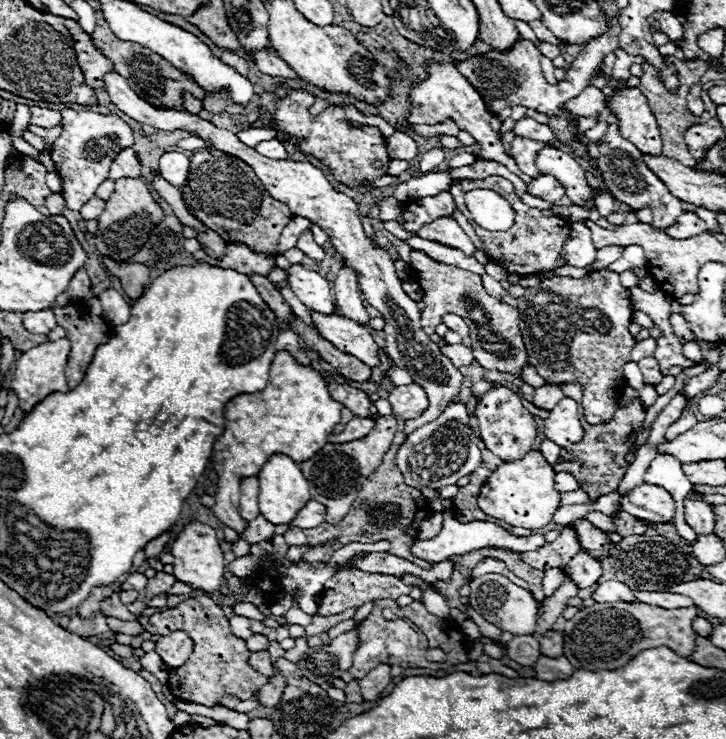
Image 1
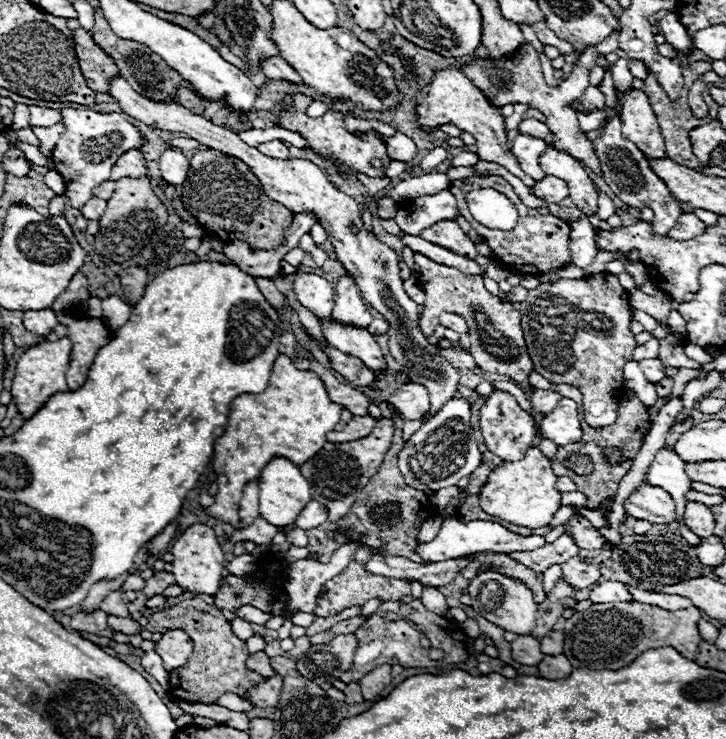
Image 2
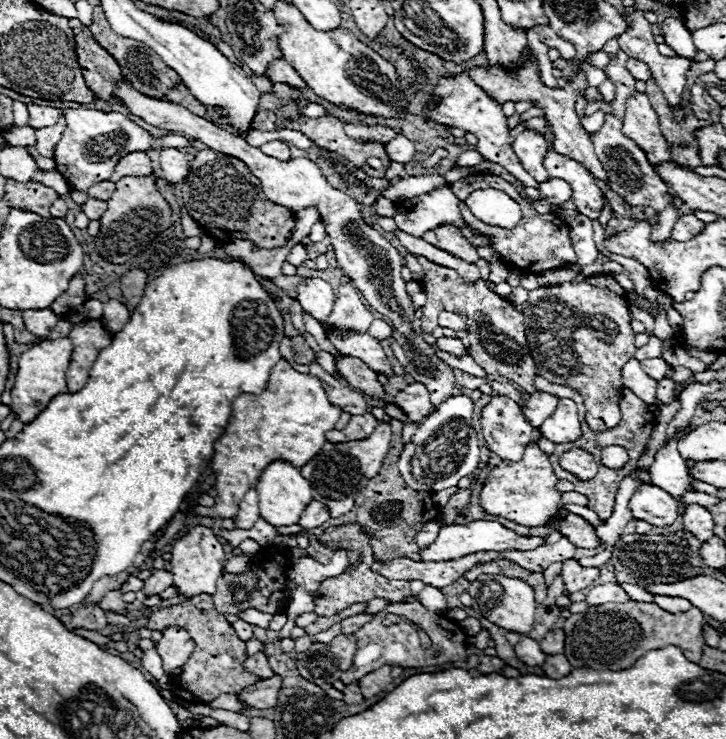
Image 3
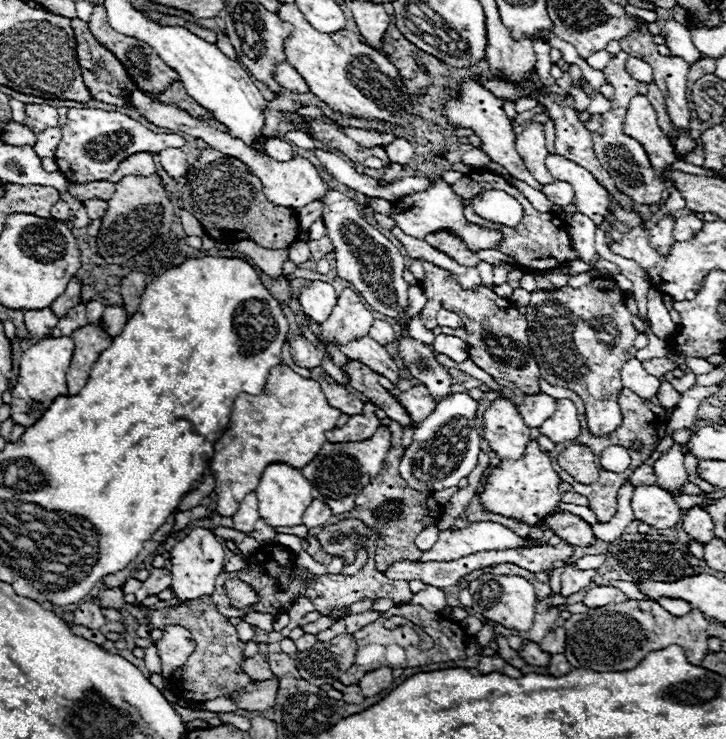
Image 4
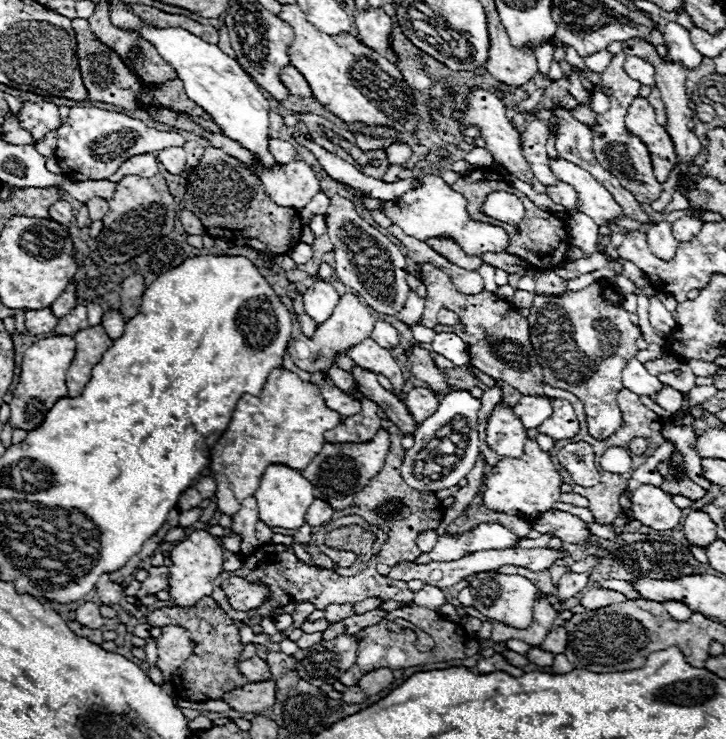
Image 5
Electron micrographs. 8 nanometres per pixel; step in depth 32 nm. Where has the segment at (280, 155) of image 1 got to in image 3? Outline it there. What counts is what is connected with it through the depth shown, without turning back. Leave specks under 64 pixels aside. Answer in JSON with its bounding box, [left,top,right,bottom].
[260,140,290,160]

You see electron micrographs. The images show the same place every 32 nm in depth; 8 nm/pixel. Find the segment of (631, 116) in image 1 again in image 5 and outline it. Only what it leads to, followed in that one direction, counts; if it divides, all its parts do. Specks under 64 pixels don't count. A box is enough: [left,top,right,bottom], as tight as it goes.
[626,98,676,182]

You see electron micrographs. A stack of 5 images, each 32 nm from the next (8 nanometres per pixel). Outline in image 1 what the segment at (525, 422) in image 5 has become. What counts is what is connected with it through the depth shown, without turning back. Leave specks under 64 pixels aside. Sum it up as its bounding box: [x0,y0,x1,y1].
[532,384,564,410]

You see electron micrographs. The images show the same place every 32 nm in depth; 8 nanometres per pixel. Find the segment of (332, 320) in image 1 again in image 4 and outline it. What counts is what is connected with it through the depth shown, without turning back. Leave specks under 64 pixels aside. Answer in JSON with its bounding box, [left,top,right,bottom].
[340,336,400,384]

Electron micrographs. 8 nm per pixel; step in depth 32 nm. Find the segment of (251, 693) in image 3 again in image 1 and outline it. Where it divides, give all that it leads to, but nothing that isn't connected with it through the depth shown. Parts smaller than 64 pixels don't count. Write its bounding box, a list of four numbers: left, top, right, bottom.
[252,674,284,706]

